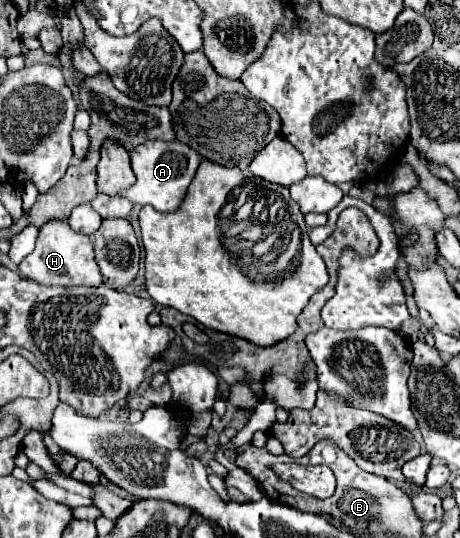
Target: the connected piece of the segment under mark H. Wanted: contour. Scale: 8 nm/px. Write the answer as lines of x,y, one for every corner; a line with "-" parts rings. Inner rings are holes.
46,222
40,228
36,248
20,262
20,274
38,284
62,284
62,286
100,286
102,274
94,260
92,240
86,234
70,230
68,222

